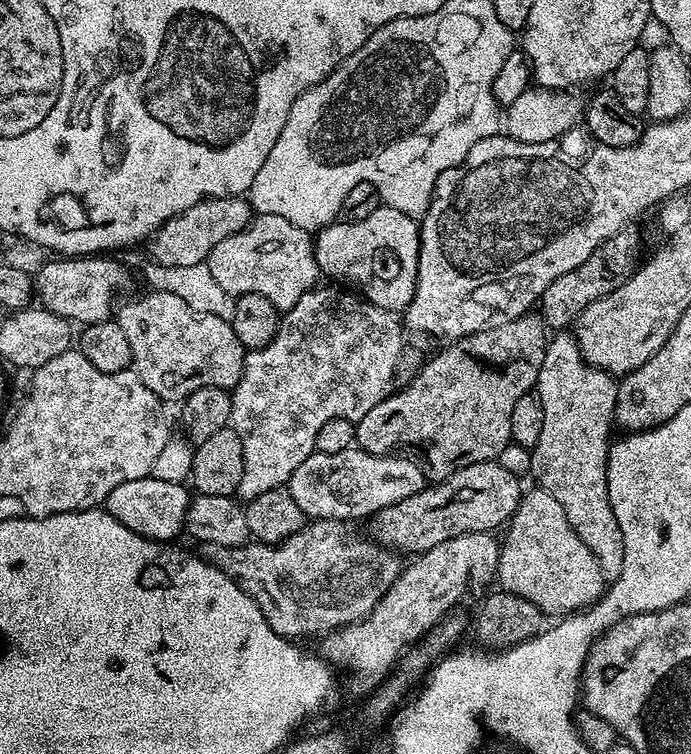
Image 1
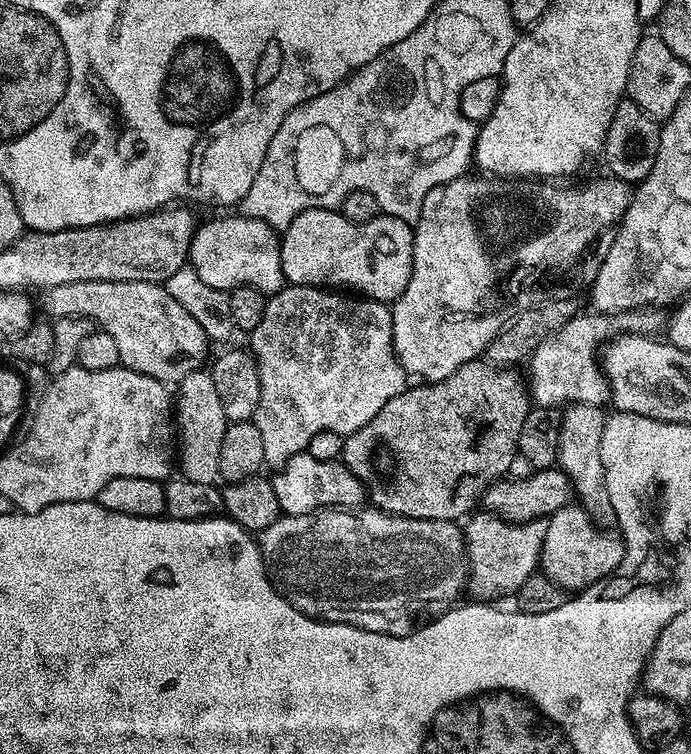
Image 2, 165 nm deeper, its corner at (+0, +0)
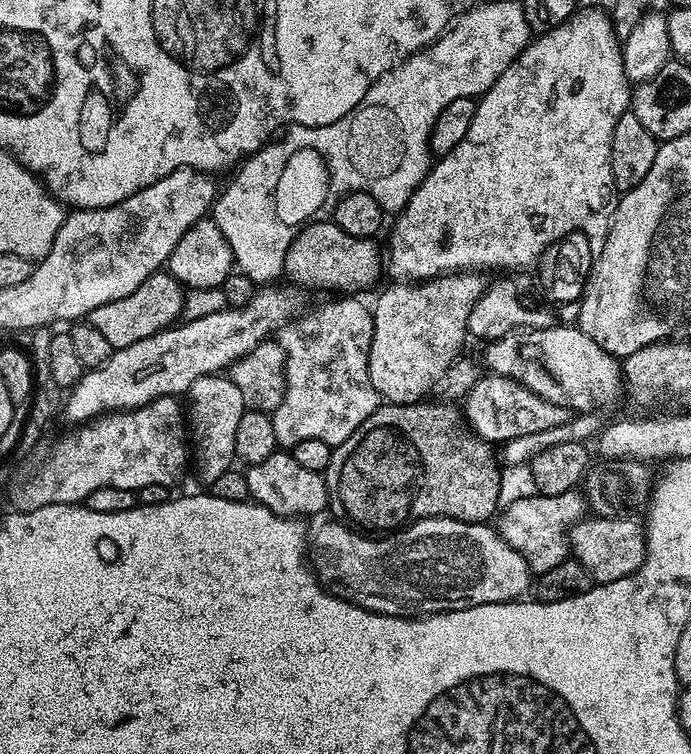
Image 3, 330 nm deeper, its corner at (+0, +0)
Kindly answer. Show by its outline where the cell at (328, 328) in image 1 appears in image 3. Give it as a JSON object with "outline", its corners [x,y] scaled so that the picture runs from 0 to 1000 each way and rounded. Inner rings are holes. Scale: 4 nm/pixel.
{"outline":[[[483,395],[453,414],[430,418],[398,442],[411,471],[411,527],[394,548],[397,581],[407,595],[420,597],[443,581],[460,581],[478,590],[493,589],[551,540],[550,524],[535,507],[533,469],[538,452],[538,411],[521,395]]]}

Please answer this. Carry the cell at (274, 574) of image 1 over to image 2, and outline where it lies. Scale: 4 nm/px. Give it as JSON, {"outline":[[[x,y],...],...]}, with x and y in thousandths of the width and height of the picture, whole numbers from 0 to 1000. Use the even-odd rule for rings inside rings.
{"outline":[[[527,671],[520,678],[501,674],[462,674],[459,679],[430,684],[407,683],[405,688],[397,692],[397,698],[375,707],[373,720],[382,741],[382,753],[388,757],[388,768],[401,785],[408,786],[431,809],[437,809],[437,814],[456,822],[505,828],[560,844],[589,844],[603,826],[602,817],[630,820],[637,813],[647,812],[667,794],[666,785],[669,790],[677,772],[677,732],[671,728],[671,708],[667,696],[653,690],[601,690],[586,684],[564,684],[543,671]]]}

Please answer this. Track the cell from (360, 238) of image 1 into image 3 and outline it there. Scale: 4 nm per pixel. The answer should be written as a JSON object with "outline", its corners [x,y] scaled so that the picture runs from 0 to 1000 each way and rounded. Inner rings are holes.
{"outline":[[[463,289],[430,306],[411,344],[412,367],[440,382],[483,382],[489,390],[521,390],[553,366],[553,329],[543,317],[501,310],[479,290]]]}

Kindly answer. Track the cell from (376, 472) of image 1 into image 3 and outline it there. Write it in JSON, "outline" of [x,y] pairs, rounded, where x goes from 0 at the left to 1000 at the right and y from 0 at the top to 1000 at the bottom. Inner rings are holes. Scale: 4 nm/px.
{"outline":[[[417,597],[394,599],[391,607],[385,607],[385,613],[378,615],[357,617],[353,633],[360,659],[404,684],[424,687],[457,684],[475,668],[476,638],[462,626],[441,623],[438,618],[431,618],[431,613],[425,613],[423,601]]]}

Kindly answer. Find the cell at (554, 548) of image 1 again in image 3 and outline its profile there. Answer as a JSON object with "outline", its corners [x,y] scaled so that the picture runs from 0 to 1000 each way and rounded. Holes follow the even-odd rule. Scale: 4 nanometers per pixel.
{"outline":[[[858,683],[835,692],[822,707],[826,736],[857,763],[863,775],[915,764],[932,744],[932,703],[915,687]]]}

